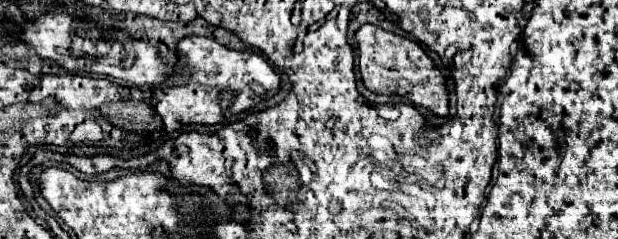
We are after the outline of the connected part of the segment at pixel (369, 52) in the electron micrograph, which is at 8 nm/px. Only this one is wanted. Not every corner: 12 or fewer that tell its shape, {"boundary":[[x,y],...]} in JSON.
{"boundary":[[358,29],[368,91],[448,115],[446,79],[416,41]]}

